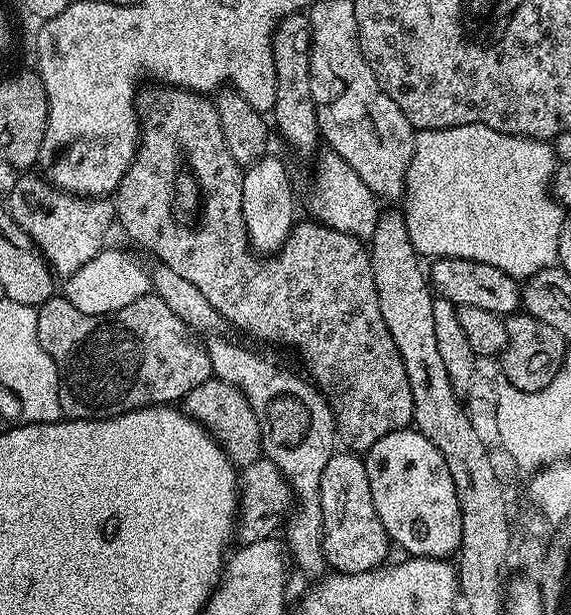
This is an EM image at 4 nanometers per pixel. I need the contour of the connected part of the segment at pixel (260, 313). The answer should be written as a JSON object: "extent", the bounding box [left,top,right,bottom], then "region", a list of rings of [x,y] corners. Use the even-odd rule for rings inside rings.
{"extent":[116,87,414,454],"region":[[[162,87],[162,97],[158,97],[158,113],[154,113],[154,117],[158,117],[158,121],[162,121],[162,125],[158,125],[158,129],[150,129],[150,137],[143,137],[146,141],[146,153],[150,153],[150,145],[162,145],[162,157],[158,157],[158,161],[154,161],[154,169],[158,169],[158,173],[162,173],[162,169],[166,169],[166,157],[170,157],[170,149],[174,149],[174,145],[179,145],[182,154],[187,158],[190,156],[194,160],[194,165],[198,168],[196,180],[200,190],[202,222],[193,229],[190,225],[181,225],[176,219],[176,213],[166,213],[166,189],[162,189],[162,185],[158,185],[158,197],[134,197],[134,173],[126,173],[126,176],[122,178],[121,185],[118,186],[116,194],[117,224],[119,226],[122,224],[123,231],[140,248],[151,249],[158,256],[157,260],[161,264],[172,267],[172,271],[176,271],[176,275],[188,279],[188,283],[193,283],[204,294],[204,299],[208,299],[208,303],[212,303],[212,307],[216,307],[216,311],[220,311],[220,315],[226,320],[227,326],[233,327],[235,325],[240,332],[247,333],[248,336],[255,337],[258,341],[267,341],[270,345],[287,345],[288,348],[295,349],[302,356],[303,363],[310,367],[310,371],[315,377],[313,377],[313,380],[319,386],[325,387],[325,385],[328,385],[334,391],[331,394],[329,393],[328,400],[336,418],[336,429],[340,434],[341,440],[343,437],[351,445],[347,446],[355,454],[365,454],[366,450],[372,447],[372,443],[376,443],[376,439],[384,439],[384,435],[388,435],[392,431],[400,431],[407,428],[414,420],[412,387],[409,383],[408,371],[405,370],[404,359],[400,357],[400,351],[388,331],[388,323],[384,323],[384,315],[380,315],[380,303],[376,295],[376,283],[370,266],[369,248],[360,239],[356,239],[352,235],[346,235],[344,231],[329,229],[321,221],[309,219],[310,221],[299,220],[294,228],[290,230],[289,235],[286,236],[286,242],[282,244],[282,248],[273,255],[259,255],[252,248],[250,237],[246,234],[246,220],[242,214],[244,169],[243,166],[236,163],[236,159],[232,159],[232,151],[228,151],[228,147],[224,143],[224,131],[220,131],[220,115],[218,114],[217,104],[209,96],[201,93],[192,93],[189,89]],[[150,205],[162,205],[162,213],[150,213]]]}

